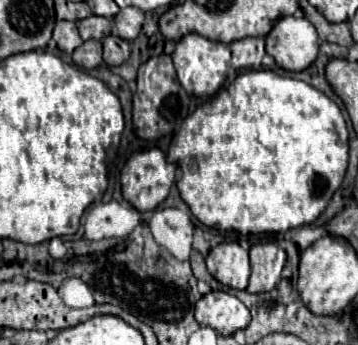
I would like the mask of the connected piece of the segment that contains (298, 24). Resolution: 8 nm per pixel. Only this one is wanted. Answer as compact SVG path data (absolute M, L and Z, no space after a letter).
M281 17L265 37L265 49L285 71L307 69L319 53L319 37L305 17Z

